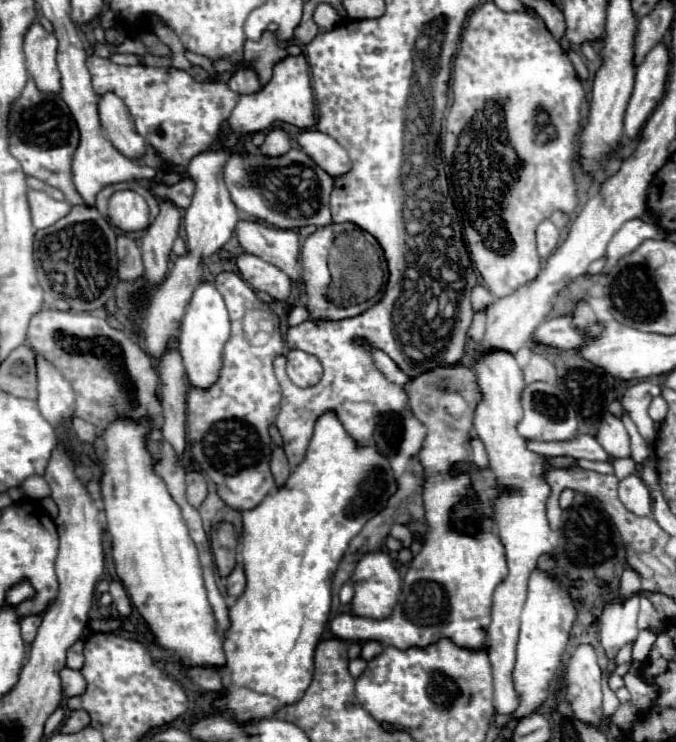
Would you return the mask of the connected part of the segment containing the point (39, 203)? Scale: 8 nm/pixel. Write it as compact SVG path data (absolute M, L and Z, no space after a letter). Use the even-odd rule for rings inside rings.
M29 190L27 200L31 210L31 220L36 230L53 226L57 220L65 218L71 212L69 202L57 202L39 190Z

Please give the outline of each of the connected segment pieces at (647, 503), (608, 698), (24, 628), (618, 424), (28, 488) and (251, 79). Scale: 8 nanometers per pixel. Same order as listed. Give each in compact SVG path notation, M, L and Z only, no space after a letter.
M631 474L619 482L619 498L625 504L627 510L631 510L637 516L649 516L651 514L651 498L649 490L641 482L637 474Z
M603 680L603 714L605 716L611 716L619 706L619 698L615 696L615 692L611 692L607 688L607 682Z
M29 614L29 616L23 618L23 622L21 622L21 636L23 636L23 640L27 644L31 644L35 640L39 626L41 626L41 616L39 614Z
M605 412L603 420L599 424L597 442L613 458L625 458L625 456L631 454L631 450L629 450L629 434L627 434L621 418L613 416L611 412Z
M31 476L29 480L25 480L25 484L21 486L21 490L29 498L35 498L35 500L51 496L51 488L49 488L49 484L47 484L47 480L43 476Z
M243 68L239 72L235 72L229 80L229 88L237 94L253 94L257 92L261 86L259 86L259 80L257 80L257 74L251 70L251 68Z

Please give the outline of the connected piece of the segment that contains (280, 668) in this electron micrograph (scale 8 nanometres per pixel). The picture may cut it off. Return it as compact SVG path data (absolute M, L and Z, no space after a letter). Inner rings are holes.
M327 410L325 414L321 414L315 422L315 432L313 432L313 438L309 442L309 448L305 452L305 460L291 472L289 480L275 488L257 508L249 510L249 512L243 512L243 550L241 550L241 558L243 558L243 568L245 568L245 574L247 574L247 588L245 592L239 596L237 604L229 608L229 618L231 618L231 628L229 632L225 634L225 656L227 656L227 664L225 668L219 668L219 674L223 678L223 686L225 686L225 692L223 692L223 698L219 698L215 702L215 706L221 706L221 708L227 708L233 716L237 716L237 720L261 720L265 716L273 716L277 708L281 708L281 704L293 704L297 700L301 700L301 696L305 694L305 690L309 688L311 684L311 678L313 678L313 652L315 652L315 646L319 642L319 636L329 620L329 606L331 606L331 580L333 580L333 574L339 566L339 560L343 558L347 546L349 546L349 540L359 534L359 530L365 526L367 520L371 520L375 514L379 514L389 498L397 492L397 478L393 478L393 472L391 472L391 462L387 456L383 456L377 446L361 446L347 430L345 426L341 424L339 416L335 414L335 410Z

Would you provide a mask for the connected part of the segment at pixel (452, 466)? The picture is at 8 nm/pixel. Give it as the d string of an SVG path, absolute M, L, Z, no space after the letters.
M355 338L363 348L369 348L375 366L387 380L405 388L413 416L427 426L425 440L417 452L417 460L425 470L423 506L425 506L425 540L423 550L413 558L405 578L403 594L391 616L371 620L357 614L339 614L329 622L333 636L341 640L377 640L383 646L411 648L433 644L447 636L465 648L487 646L487 626L491 620L491 596L495 586L505 578L507 562L501 538L493 534L493 520L479 518L473 536L457 530L451 522L451 512L465 498L477 500L471 476L467 470L457 470L457 464L469 462L467 442L473 438L473 414L483 394L477 386L477 376L471 364L437 366L415 378L409 378L395 360L381 348L369 346L365 338Z

